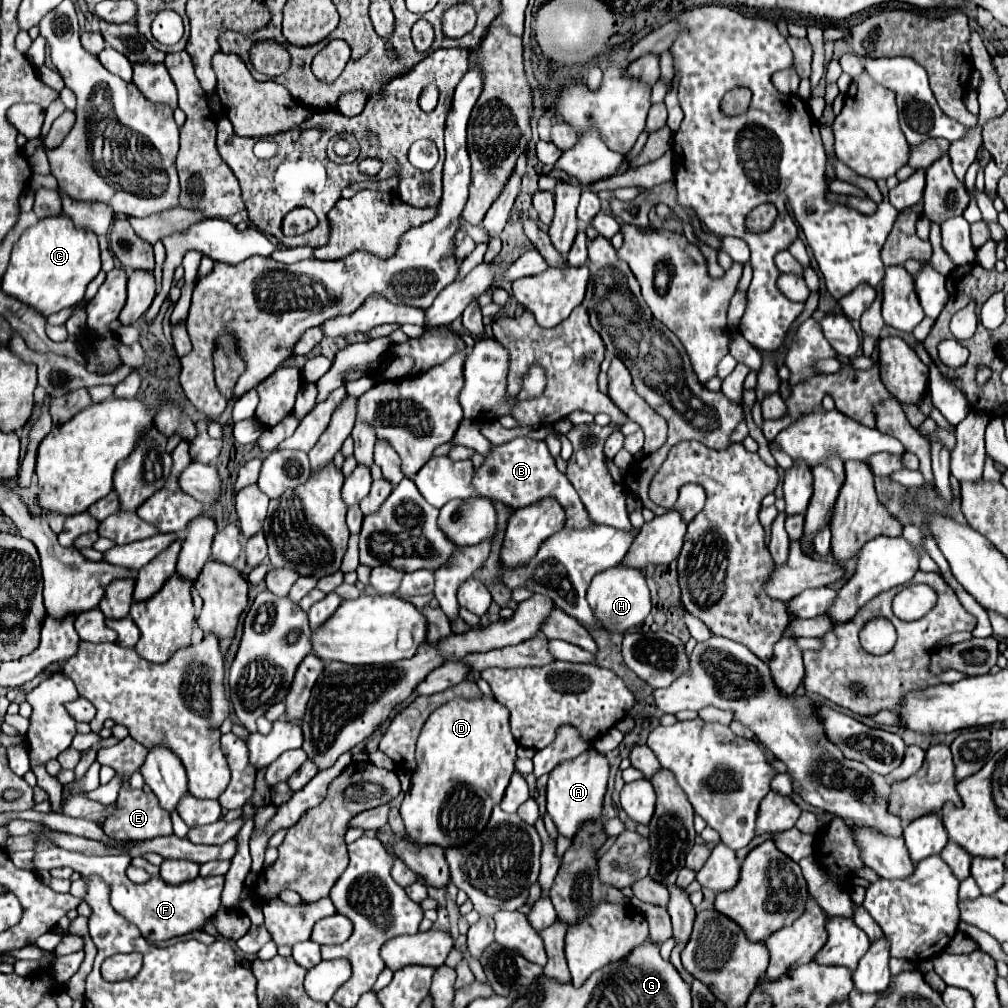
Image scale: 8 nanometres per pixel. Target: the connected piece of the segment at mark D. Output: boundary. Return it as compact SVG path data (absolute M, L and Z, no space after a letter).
M494 697L478 699L452 699L434 709L422 727L416 747L416 771L412 773L410 789L402 801L400 815L406 825L406 835L416 843L434 843L440 847L460 847L480 833L492 813L492 807L500 803L510 775L514 773L518 743L510 733L510 713Z

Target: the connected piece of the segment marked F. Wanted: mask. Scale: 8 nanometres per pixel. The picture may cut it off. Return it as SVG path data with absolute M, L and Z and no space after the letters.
M50 847L47 850L38 851L34 855L34 869L36 871L50 871L54 867L66 867L66 865L72 867L74 871L81 874L81 878L71 883L69 892L82 900L86 896L84 879L91 873L100 873L100 877L110 885L112 893L116 893L116 897L110 897L112 907L120 915L124 915L130 923L134 923L146 939L152 939L152 941L172 939L172 937L188 935L196 929L202 929L204 923L218 911L220 893L224 887L222 875L196 877L196 879L192 879L188 883L180 883L180 885L168 885L166 881L162 881L162 877L152 877L148 883L136 885L126 877L126 869L131 860L132 858L128 855L102 857L78 855L72 851L62 851L60 847Z

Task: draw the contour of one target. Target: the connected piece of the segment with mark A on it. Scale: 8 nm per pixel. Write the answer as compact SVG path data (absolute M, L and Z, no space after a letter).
M596 749L584 751L582 755L578 755L574 759L566 759L550 771L548 789L546 789L548 813L552 815L560 835L572 839L576 835L580 823L600 819L604 793L608 787L608 775L610 775L608 759L604 753L598 753Z

